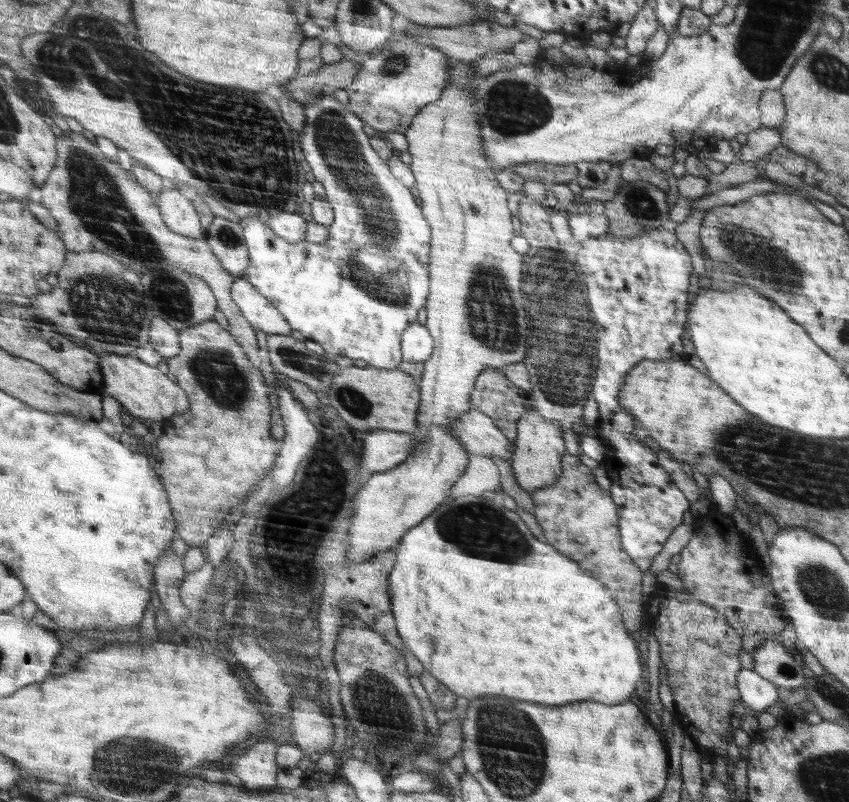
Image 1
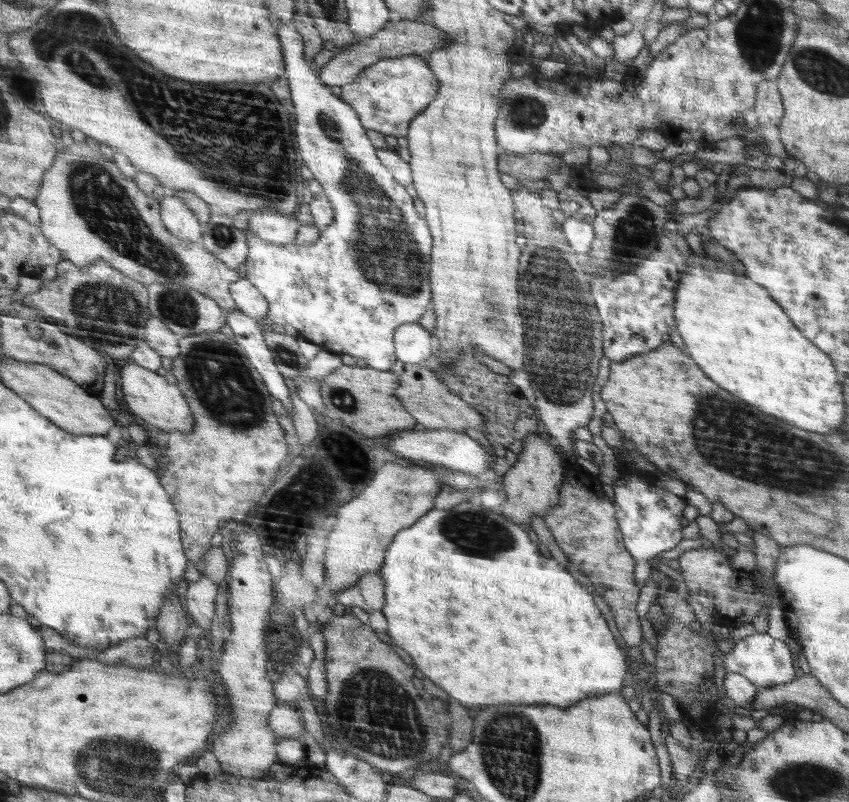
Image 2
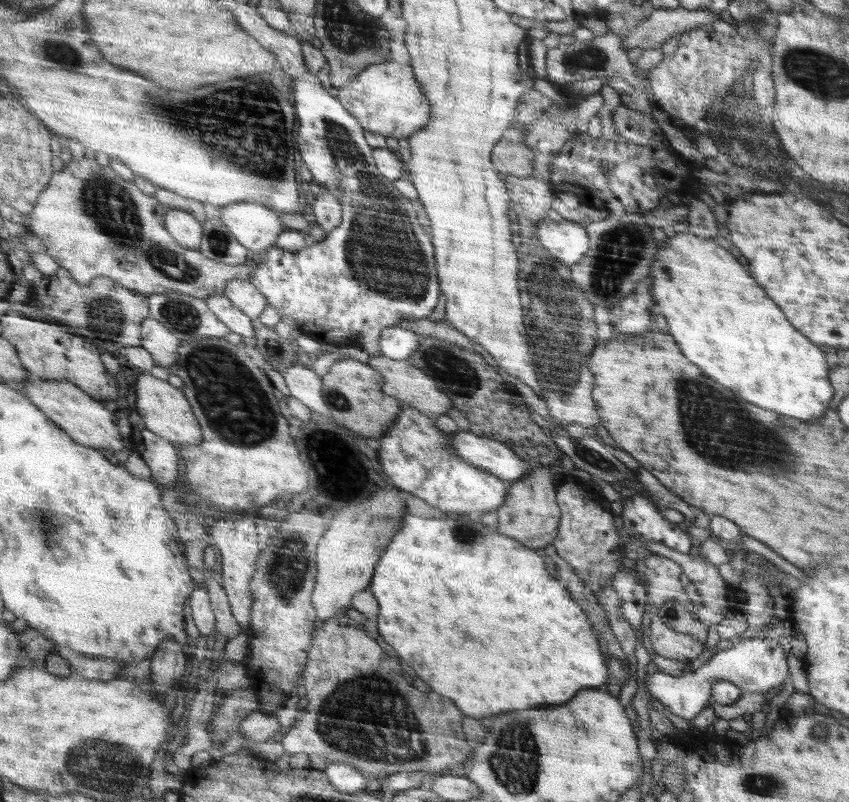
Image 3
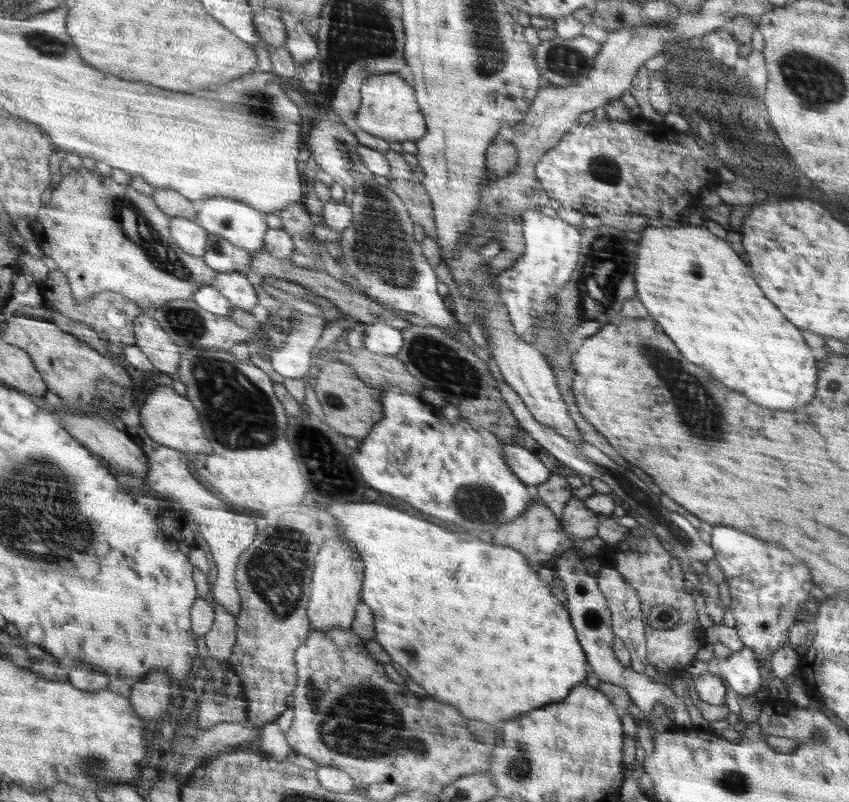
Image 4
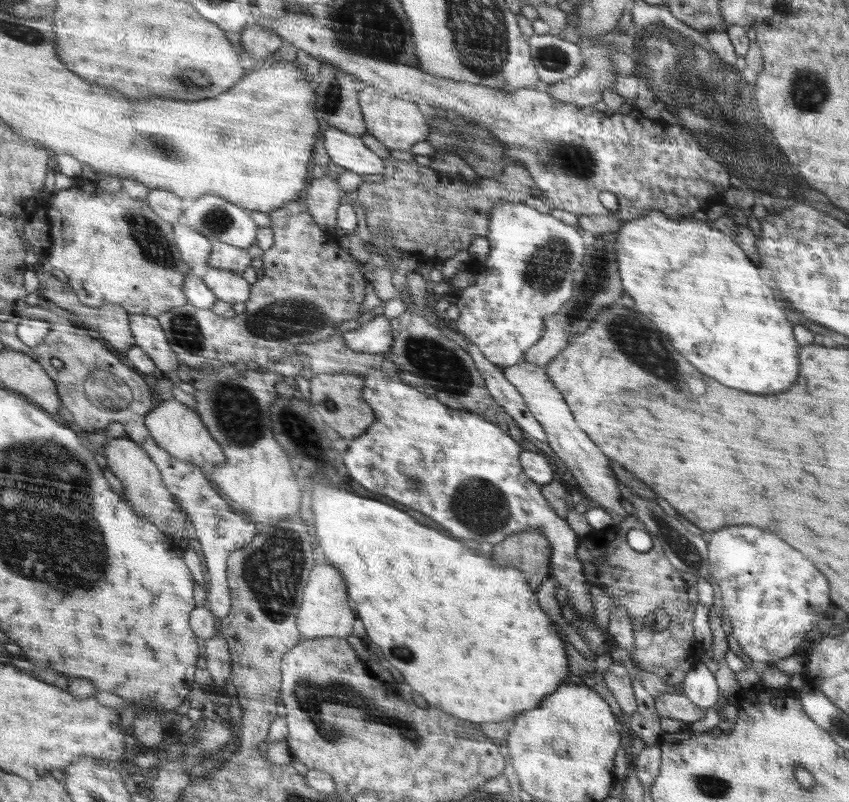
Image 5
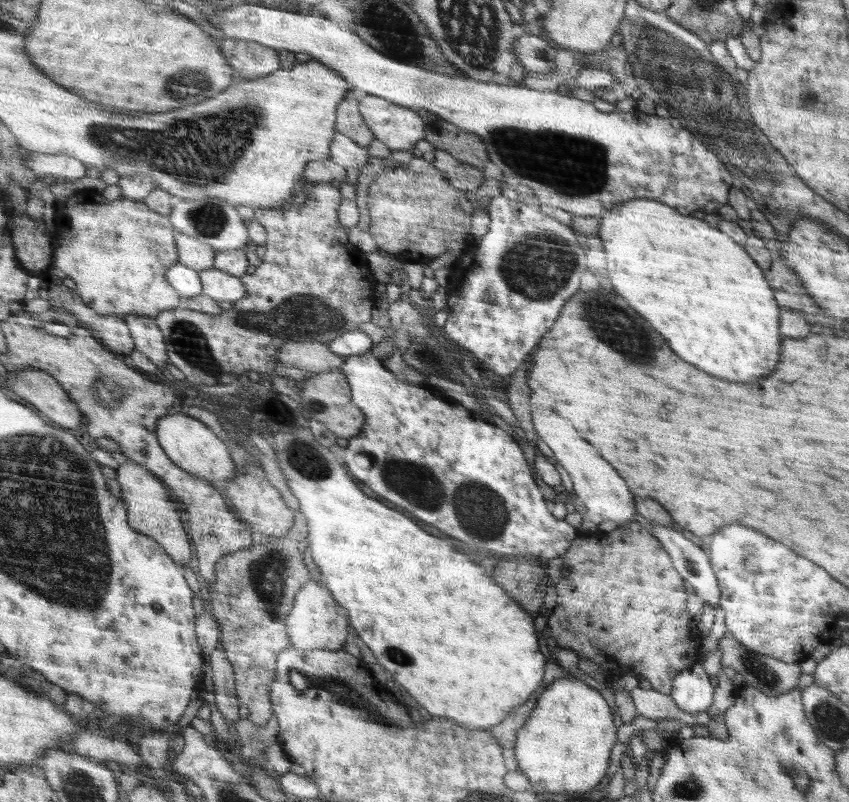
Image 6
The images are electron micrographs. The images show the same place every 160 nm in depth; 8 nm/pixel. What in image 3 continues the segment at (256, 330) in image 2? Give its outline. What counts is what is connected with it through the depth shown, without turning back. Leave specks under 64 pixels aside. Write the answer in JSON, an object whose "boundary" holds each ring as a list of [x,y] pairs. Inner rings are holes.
{"boundary":[[[216,294],[207,299],[207,302],[220,320],[231,327],[232,332],[240,334],[244,347],[248,350],[256,350],[256,336],[254,336],[252,320],[246,314],[234,306],[224,294]]]}

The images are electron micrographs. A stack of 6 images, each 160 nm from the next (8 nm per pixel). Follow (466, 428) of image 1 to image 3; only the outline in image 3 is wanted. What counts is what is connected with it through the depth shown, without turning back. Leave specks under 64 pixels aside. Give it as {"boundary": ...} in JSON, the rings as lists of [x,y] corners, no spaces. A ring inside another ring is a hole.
{"boundary":[[[386,356],[370,357],[367,362],[374,370],[378,370],[385,378],[382,390],[388,395],[408,403],[420,411],[420,414],[428,416],[432,420],[441,415],[447,415],[453,403],[436,385],[433,378],[424,374],[419,368],[412,366],[407,359],[392,360]]]}

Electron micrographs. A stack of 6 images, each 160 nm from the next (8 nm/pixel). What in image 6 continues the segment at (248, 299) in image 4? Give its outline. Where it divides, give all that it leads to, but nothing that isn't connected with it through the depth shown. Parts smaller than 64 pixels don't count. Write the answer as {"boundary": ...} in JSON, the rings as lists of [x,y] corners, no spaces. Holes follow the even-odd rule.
{"boundary":[[[219,268],[203,270],[204,293],[216,301],[234,303],[247,295],[240,277],[230,275]]]}

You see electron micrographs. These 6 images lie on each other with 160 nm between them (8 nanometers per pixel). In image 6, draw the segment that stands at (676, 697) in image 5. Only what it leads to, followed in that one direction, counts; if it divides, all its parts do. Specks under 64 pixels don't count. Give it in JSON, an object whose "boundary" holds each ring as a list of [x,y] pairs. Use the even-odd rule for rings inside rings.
{"boundary":[[[636,687],[630,692],[633,700],[633,705],[640,716],[650,718],[662,722],[666,719],[678,719],[684,725],[693,727],[695,724],[707,724],[711,719],[707,711],[702,711],[694,714],[688,714],[680,708],[669,697],[654,689],[644,689]]]}

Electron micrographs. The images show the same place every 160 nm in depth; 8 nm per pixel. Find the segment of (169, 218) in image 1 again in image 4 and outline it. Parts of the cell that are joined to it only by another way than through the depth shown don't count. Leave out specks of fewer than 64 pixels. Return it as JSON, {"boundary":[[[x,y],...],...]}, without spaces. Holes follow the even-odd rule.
{"boundary":[[[185,216],[173,217],[172,234],[186,252],[198,257],[206,256],[211,232],[196,220]]]}

